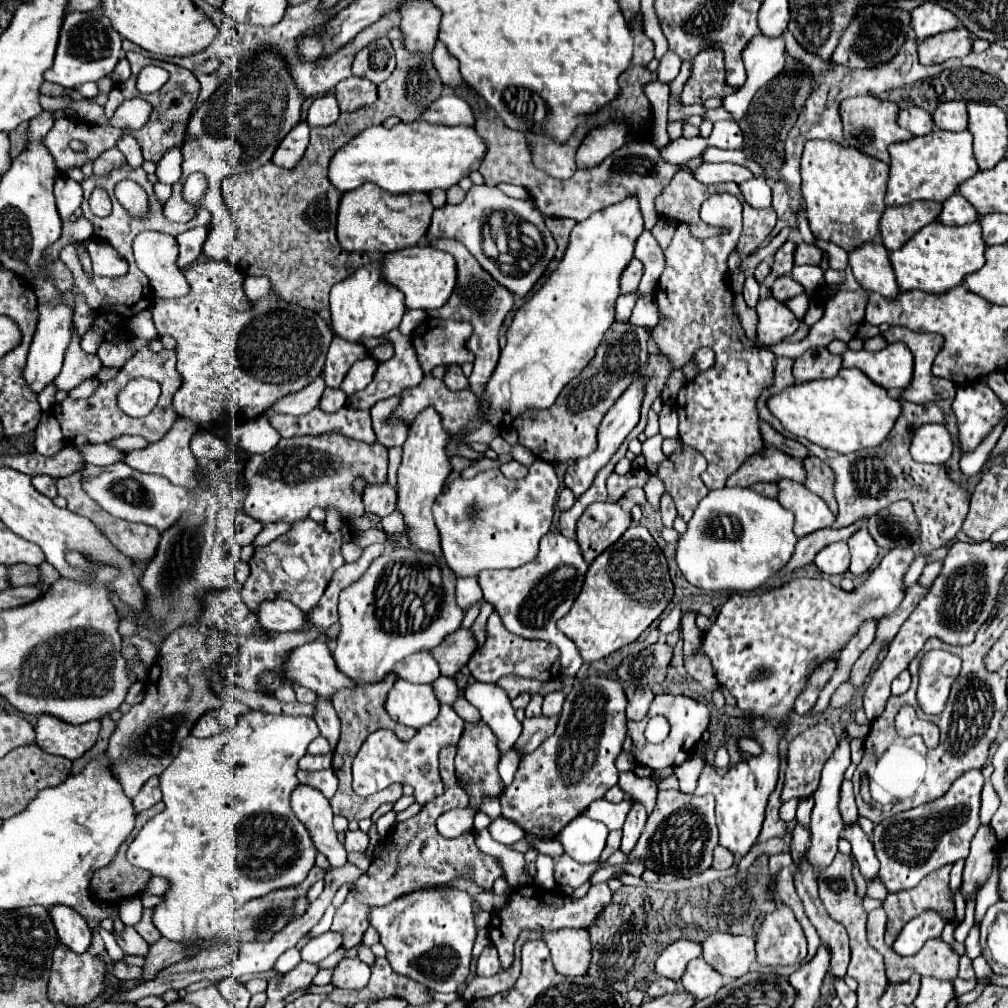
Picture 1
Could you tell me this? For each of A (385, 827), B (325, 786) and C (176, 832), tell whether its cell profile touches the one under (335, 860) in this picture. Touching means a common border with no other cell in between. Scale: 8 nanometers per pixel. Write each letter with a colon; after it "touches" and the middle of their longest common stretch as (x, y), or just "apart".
A: apart
B: touches (316, 789)
C: touches (300, 819)

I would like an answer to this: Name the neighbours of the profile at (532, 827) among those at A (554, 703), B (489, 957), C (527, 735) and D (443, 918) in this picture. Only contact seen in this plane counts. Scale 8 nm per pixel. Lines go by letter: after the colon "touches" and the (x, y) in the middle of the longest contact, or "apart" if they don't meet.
A: touches (562, 703)
B: apart
C: touches (544, 740)
D: apart

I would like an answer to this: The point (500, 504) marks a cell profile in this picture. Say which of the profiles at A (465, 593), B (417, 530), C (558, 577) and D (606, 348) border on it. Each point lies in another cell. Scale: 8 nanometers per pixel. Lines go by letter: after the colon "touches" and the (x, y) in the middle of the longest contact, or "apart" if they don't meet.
A: touches (466, 576)
B: touches (436, 526)
C: touches (521, 565)
D: touches (544, 460)

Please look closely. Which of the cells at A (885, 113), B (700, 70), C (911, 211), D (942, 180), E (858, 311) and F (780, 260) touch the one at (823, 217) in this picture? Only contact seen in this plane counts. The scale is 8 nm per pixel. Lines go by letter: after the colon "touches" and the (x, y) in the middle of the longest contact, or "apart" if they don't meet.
A: touches (865, 153)
B: apart
C: touches (879, 221)
D: touches (886, 184)
E: apart
F: apart

